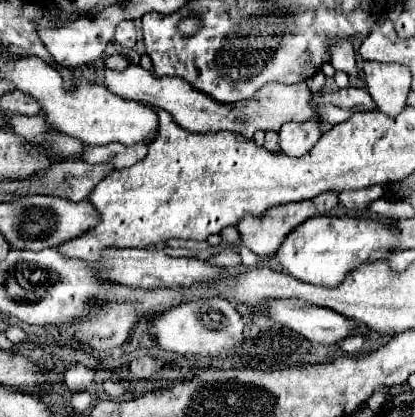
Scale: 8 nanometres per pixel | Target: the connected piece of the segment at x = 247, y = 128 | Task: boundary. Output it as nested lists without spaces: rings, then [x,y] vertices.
[[[129,65],[123,71],[105,69],[105,87],[123,97],[123,99],[135,99],[141,103],[151,103],[153,107],[161,107],[173,115],[173,121],[181,125],[187,131],[193,133],[219,133],[219,131],[231,131],[231,133],[243,133],[247,139],[253,139],[255,131],[279,131],[279,127],[287,121],[301,121],[301,119],[319,119],[315,109],[309,107],[309,95],[305,81],[295,85],[267,85],[259,93],[255,93],[251,99],[245,99],[243,103],[217,103],[209,95],[203,95],[201,91],[195,91],[195,87],[189,87],[179,77],[155,77],[151,71],[143,69],[141,65]]]

